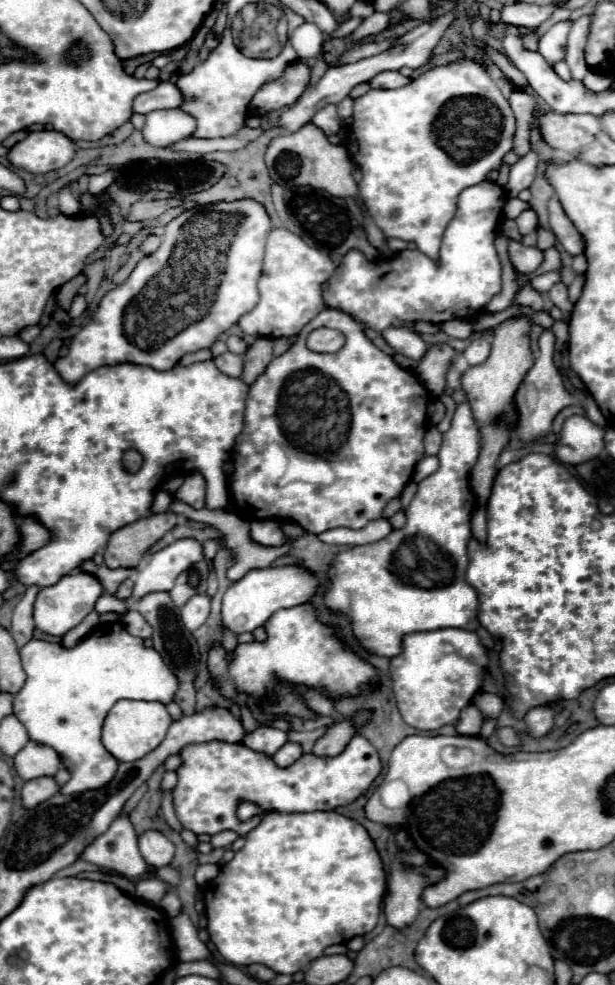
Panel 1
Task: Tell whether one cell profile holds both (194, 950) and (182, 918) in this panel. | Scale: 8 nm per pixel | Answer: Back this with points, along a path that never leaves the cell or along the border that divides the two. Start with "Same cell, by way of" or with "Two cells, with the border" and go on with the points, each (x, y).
Same cell, by way of (191, 934)

